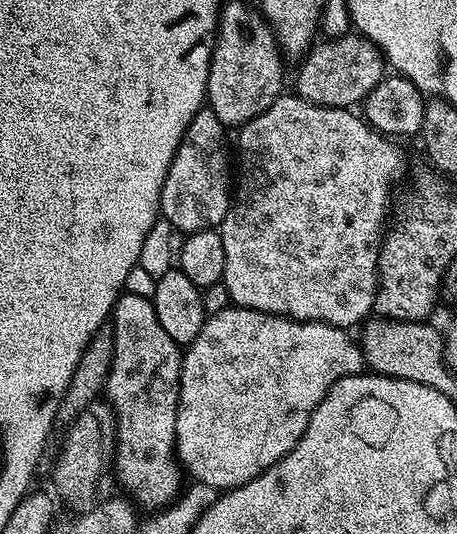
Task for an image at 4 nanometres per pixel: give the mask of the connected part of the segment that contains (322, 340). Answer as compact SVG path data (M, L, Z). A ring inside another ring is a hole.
M228 308L219 314L213 314L203 323L197 340L186 347L183 354L183 367L179 377L179 407L177 408L177 424L175 425L175 456L180 467L192 474L195 482L204 482L215 487L216 491L226 492L236 486L244 486L264 470L269 469L277 460L281 460L297 444L297 440L305 432L311 414L321 404L321 400L329 392L329 388L337 380L349 374L358 374L364 369L363 351L358 341L351 342L346 329L328 326L325 322L297 322L293 318L281 318L278 314L262 314L259 310Z

